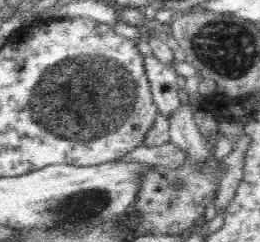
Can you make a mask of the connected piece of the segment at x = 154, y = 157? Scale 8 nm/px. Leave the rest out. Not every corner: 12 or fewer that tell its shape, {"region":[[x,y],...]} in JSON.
{"region":[[169,141],[140,145],[116,162],[177,169],[185,151]]}

